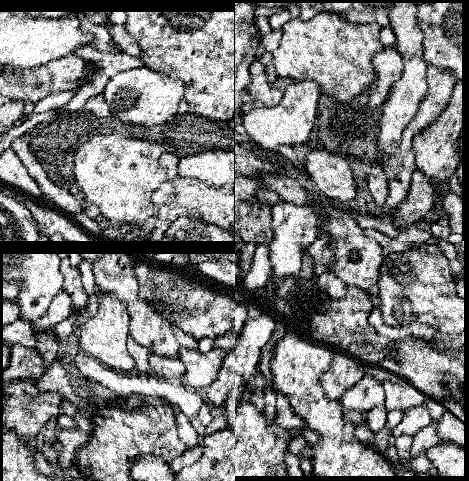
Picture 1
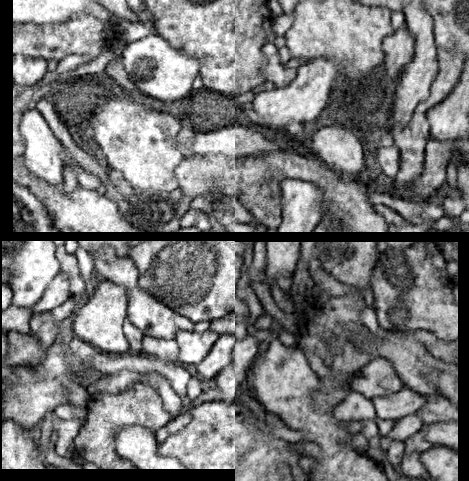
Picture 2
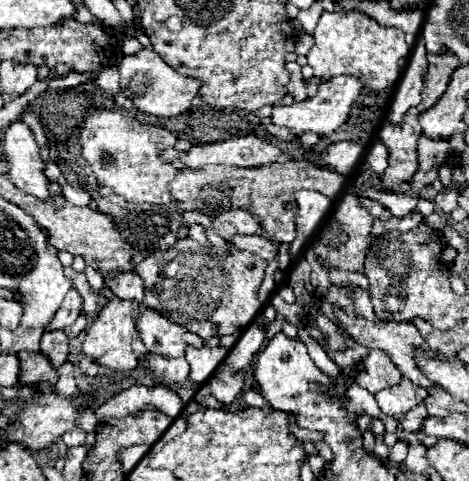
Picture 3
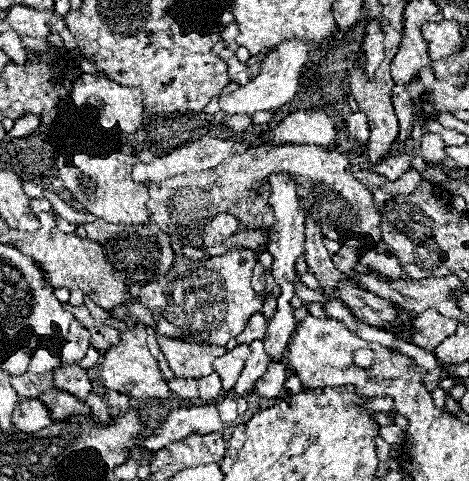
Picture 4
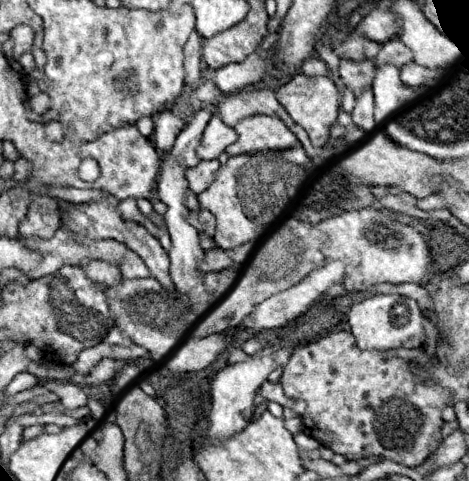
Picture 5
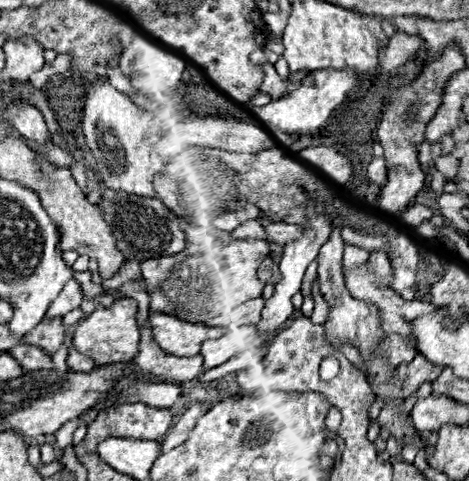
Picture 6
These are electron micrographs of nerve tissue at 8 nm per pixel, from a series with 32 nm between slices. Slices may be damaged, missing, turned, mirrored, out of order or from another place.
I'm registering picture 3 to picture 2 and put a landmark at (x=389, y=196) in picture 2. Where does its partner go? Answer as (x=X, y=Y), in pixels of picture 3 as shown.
(x=376, y=191)

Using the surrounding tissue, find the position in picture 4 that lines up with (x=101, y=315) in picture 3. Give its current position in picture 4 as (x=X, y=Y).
(x=114, y=349)

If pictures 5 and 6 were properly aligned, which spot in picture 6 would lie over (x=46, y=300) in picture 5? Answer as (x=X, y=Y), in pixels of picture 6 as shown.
(x=443, y=277)

